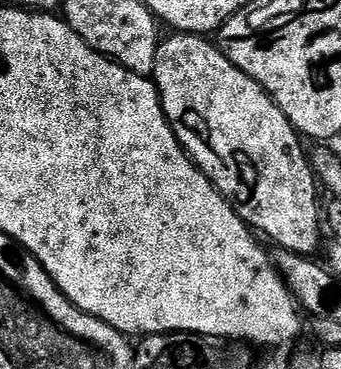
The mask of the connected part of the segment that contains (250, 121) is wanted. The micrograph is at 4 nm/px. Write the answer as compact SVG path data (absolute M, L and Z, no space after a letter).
M170 34L170 37L163 39L158 46L158 53L154 59L154 70L152 79L154 85L158 88L158 97L162 100L162 109L166 115L166 122L170 125L174 136L181 142L182 149L186 151L190 161L214 183L214 188L222 197L234 207L234 213L249 224L255 233L267 236L270 240L278 243L279 249L294 252L298 256L315 255L314 251L318 248L318 220L320 224L320 206L314 201L314 188L316 189L316 177L314 169L310 167L307 149L302 149L303 141L300 139L300 133L290 125L290 120L279 110L273 98L267 94L259 84L248 78L246 74L241 72L238 67L231 63L226 56L222 55L220 49L213 43L210 44L205 35L202 34Z

